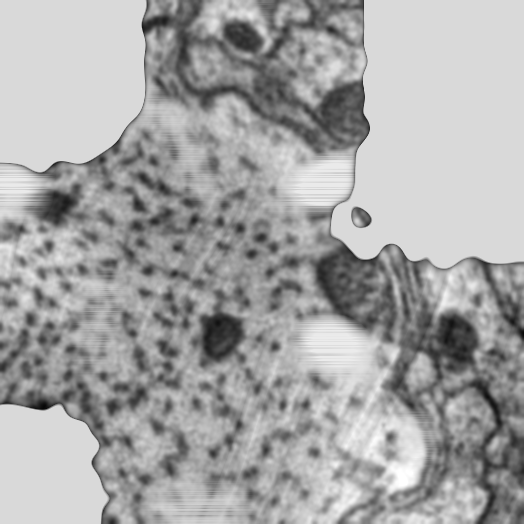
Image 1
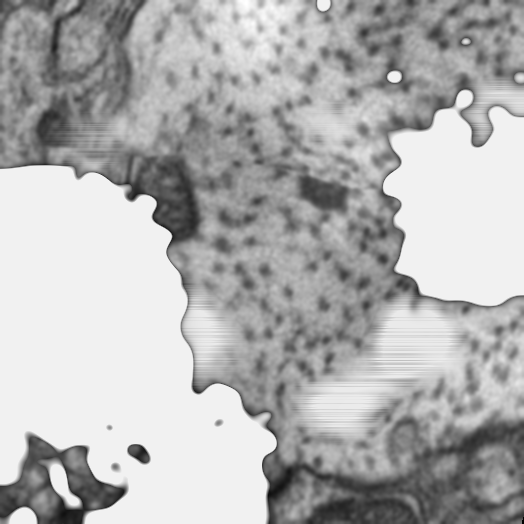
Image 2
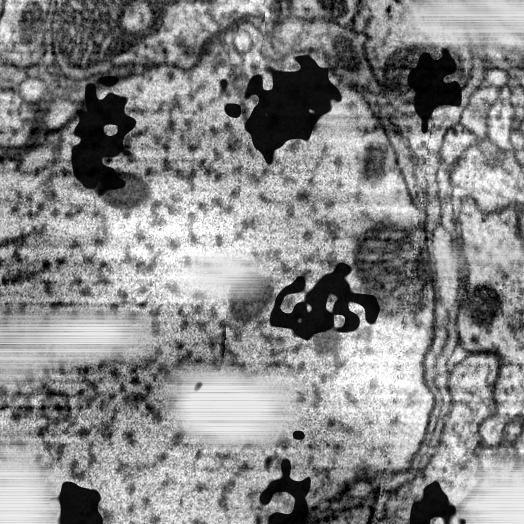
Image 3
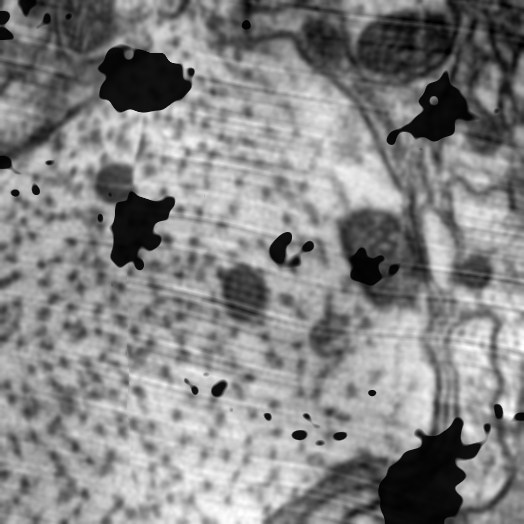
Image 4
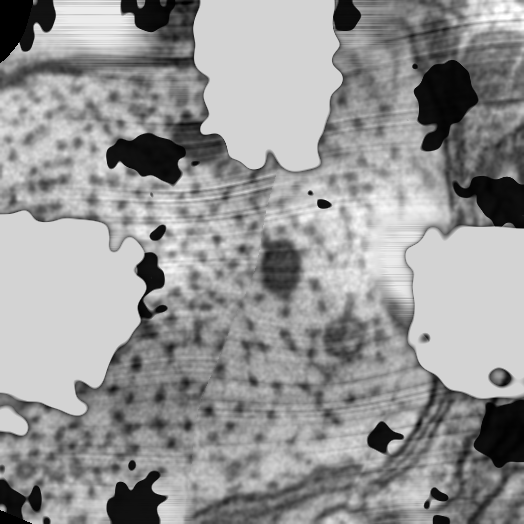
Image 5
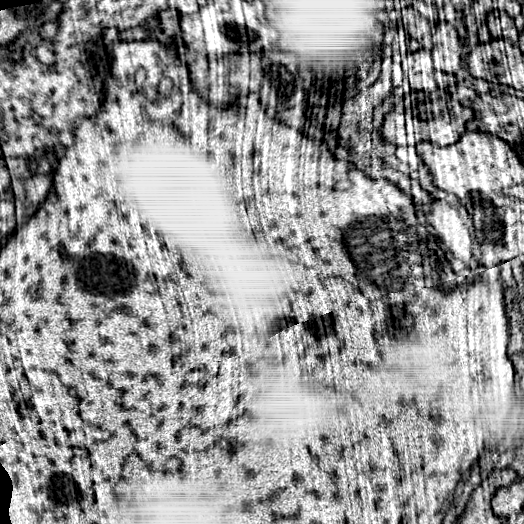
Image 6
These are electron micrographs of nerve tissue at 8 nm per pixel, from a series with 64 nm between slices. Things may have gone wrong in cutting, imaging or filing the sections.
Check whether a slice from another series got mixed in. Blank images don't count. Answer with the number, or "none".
none

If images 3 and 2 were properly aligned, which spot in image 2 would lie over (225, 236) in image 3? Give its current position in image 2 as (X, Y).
(313, 304)

